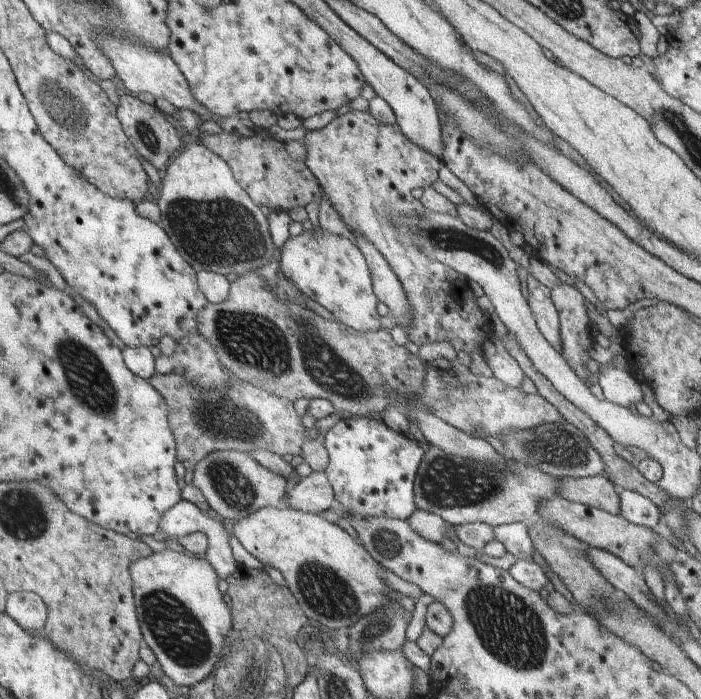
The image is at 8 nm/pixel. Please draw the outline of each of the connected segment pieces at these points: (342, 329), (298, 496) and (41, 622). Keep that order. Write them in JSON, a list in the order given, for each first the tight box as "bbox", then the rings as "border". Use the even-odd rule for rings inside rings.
[{"bbox":[198,271,424,419],"border":[[[255,271],[233,276],[229,282],[229,293],[226,300],[221,303],[209,302],[208,306],[200,312],[198,332],[208,340],[208,344],[211,344],[212,348],[216,349],[216,356],[219,356],[220,364],[223,364],[224,368],[227,368],[228,372],[231,372],[232,376],[251,383],[259,389],[267,390],[273,395],[287,398],[293,403],[299,399],[326,399],[334,406],[336,411],[349,412],[353,414],[353,417],[373,417],[376,419],[380,417],[382,412],[388,412],[388,408],[406,405],[407,401],[412,404],[414,408],[424,410],[422,392],[420,392],[420,386],[422,386],[422,372],[424,372],[422,360],[418,355],[410,353],[406,347],[399,346],[395,343],[389,331],[380,328],[377,331],[362,332],[348,328],[348,326],[341,322],[323,318],[314,311],[311,311],[308,307],[304,308],[302,304],[296,304],[296,302],[292,302],[292,300],[280,300],[280,298],[276,296],[276,292],[264,288],[270,286],[271,283]]]},{"bbox":[285,471,335,515],"border":[[[313,471],[309,476],[300,478],[285,497],[285,506],[317,515],[334,505],[335,488],[324,472]]]},{"bbox":[5,592,47,633],"border":[[[13,592],[7,599],[5,613],[29,633],[42,632],[47,619],[43,598],[33,592]]]}]

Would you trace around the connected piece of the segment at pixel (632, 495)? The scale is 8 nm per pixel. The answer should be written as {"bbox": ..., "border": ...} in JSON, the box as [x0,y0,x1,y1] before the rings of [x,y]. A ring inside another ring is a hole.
{"bbox":[618,489,659,529],"border":[[[623,489],[619,490],[620,512],[618,515],[631,521],[636,526],[645,526],[654,529],[658,524],[659,508],[642,494]]]}

